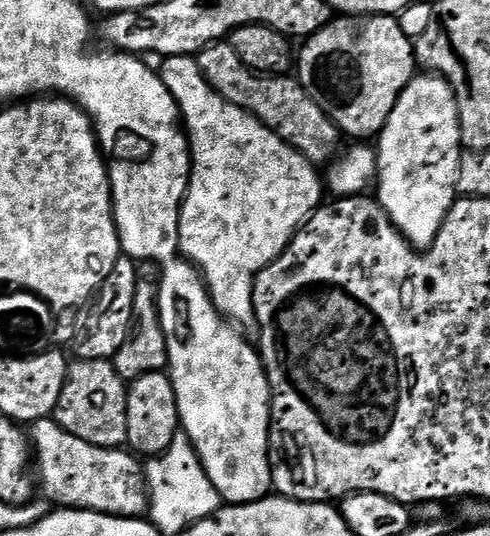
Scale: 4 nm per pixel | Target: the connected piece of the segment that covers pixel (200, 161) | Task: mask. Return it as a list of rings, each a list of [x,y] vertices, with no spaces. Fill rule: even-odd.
[[[174,56],[173,58],[164,58],[161,63],[161,66],[158,66],[160,79],[162,84],[166,84],[166,88],[170,88],[170,92],[178,104],[182,126],[188,136],[188,145],[192,148],[192,171],[188,177],[188,191],[180,204],[179,253],[200,271],[200,277],[204,279],[204,284],[208,287],[208,294],[212,298],[212,303],[216,305],[216,309],[225,318],[235,323],[237,327],[243,328],[245,331],[255,331],[257,329],[256,309],[254,308],[254,284],[256,278],[271,262],[278,260],[278,256],[282,256],[282,252],[292,243],[292,238],[298,233],[300,227],[311,218],[315,210],[320,209],[322,205],[322,199],[320,199],[320,186],[322,190],[321,175],[319,178],[316,175],[317,167],[309,162],[306,156],[299,154],[289,142],[284,142],[278,137],[269,126],[259,122],[250,112],[246,112],[242,108],[227,102],[218,92],[214,92],[214,88],[210,88],[210,84],[206,80],[206,76],[202,76],[200,63],[195,57]]]

